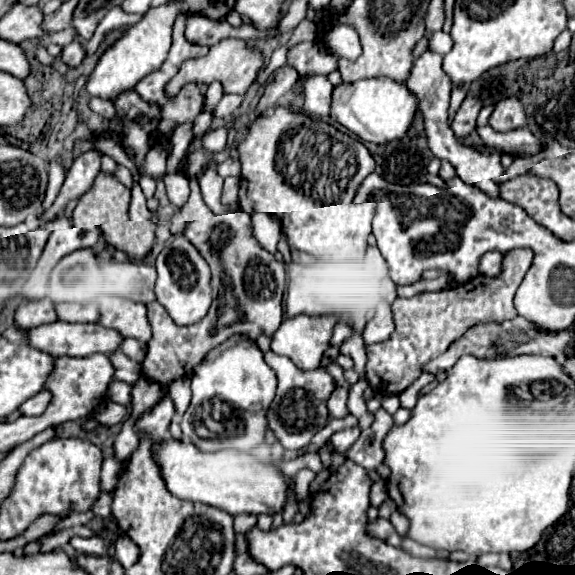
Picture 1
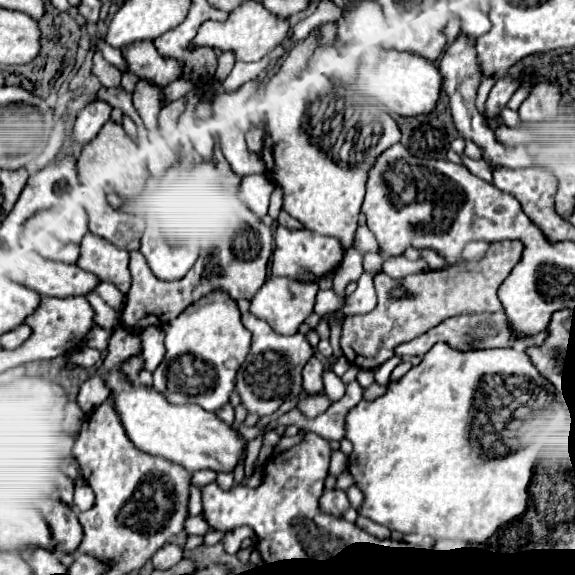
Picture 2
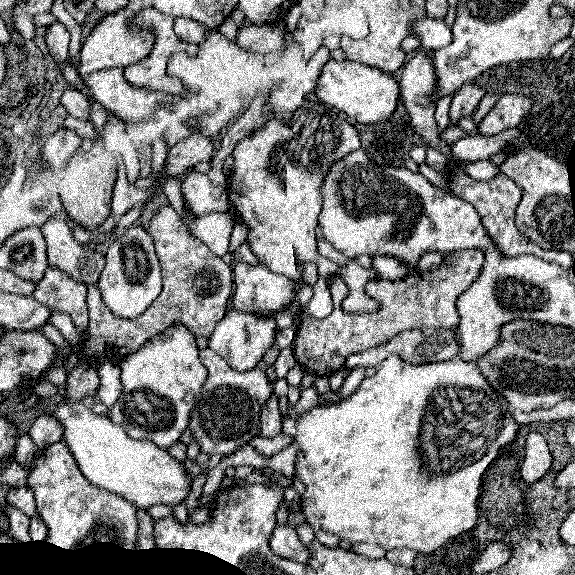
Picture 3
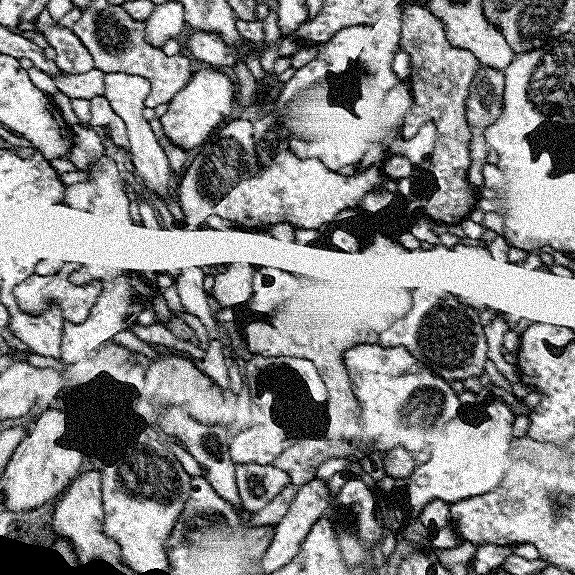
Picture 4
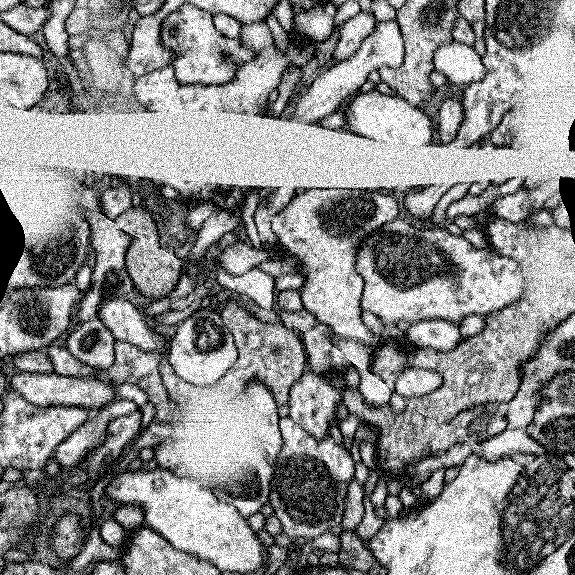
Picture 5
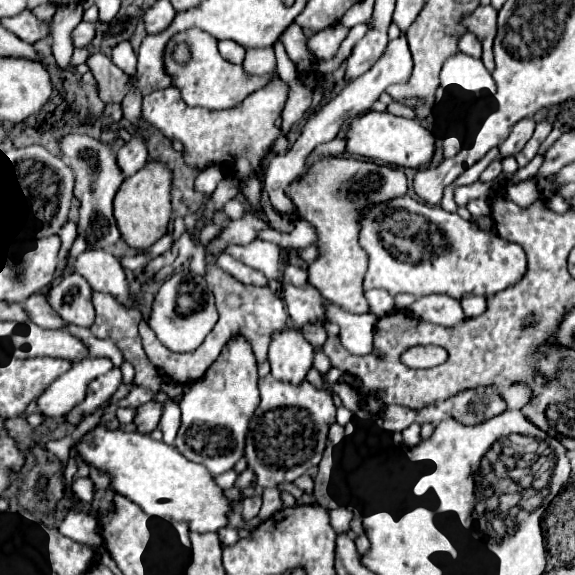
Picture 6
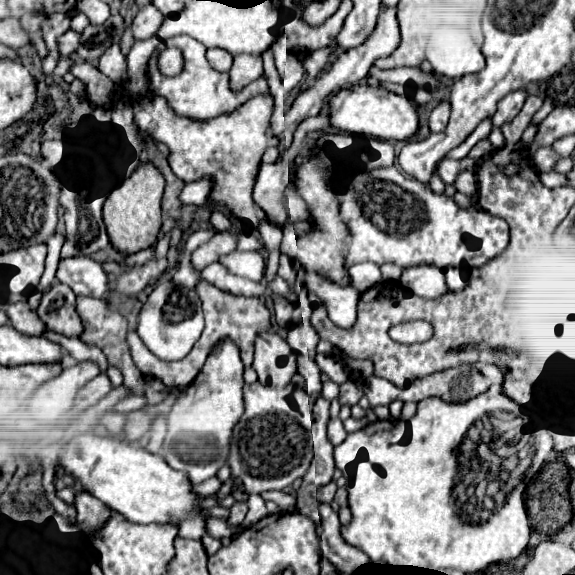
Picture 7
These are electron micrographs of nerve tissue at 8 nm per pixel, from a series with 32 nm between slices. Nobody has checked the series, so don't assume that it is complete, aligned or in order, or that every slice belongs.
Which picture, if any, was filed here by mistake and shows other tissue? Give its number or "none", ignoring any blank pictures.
none

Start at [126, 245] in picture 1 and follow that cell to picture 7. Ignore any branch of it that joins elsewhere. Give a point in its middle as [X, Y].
[133, 217]

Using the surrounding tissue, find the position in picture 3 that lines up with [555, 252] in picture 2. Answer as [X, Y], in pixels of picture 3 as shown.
[512, 265]

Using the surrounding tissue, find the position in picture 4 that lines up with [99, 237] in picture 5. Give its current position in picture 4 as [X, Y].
[161, 430]

